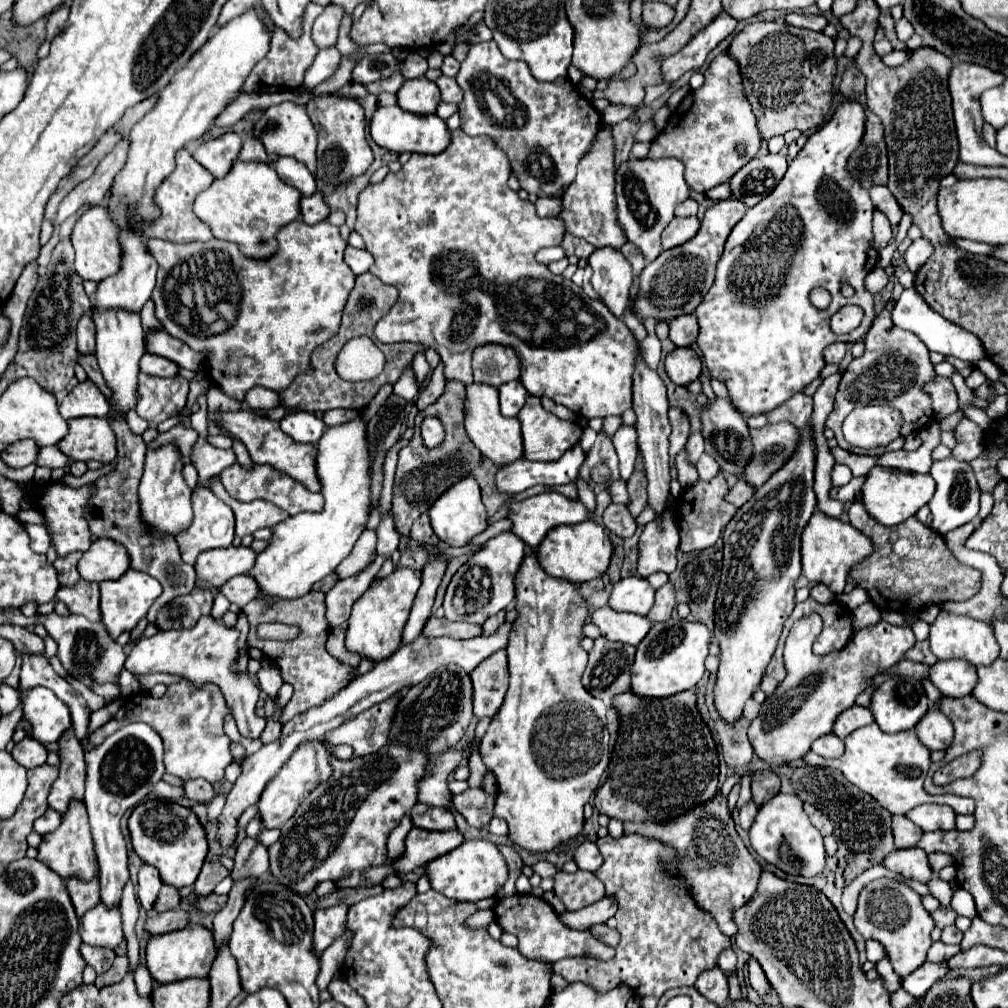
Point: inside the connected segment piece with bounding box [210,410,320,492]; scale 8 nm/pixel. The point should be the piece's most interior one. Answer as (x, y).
(267, 444)

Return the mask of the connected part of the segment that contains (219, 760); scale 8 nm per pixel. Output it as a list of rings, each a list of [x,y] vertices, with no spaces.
[[[186,680],[170,684],[166,694],[154,698],[150,692],[140,692],[124,702],[122,718],[112,718],[108,724],[98,728],[90,740],[92,744],[102,744],[106,736],[128,722],[146,722],[156,728],[160,738],[164,740],[164,766],[168,774],[174,774],[184,780],[204,778],[208,782],[218,782],[224,778],[226,766],[232,762],[230,754],[230,738],[224,732],[224,718],[230,714],[230,708],[224,702],[220,690],[212,684],[194,688]]]

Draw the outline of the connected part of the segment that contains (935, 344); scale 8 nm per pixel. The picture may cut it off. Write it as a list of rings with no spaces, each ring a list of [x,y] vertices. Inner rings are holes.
[[[908,288],[902,292],[902,296],[896,300],[894,308],[892,308],[892,324],[902,328],[902,330],[910,330],[914,332],[932,352],[940,352],[944,356],[956,356],[964,362],[970,362],[970,364],[976,364],[978,360],[982,360],[986,354],[984,354],[984,348],[980,344],[980,340],[970,334],[968,330],[948,322],[944,316],[940,316],[938,312],[934,312],[932,308],[928,308],[928,304],[924,302],[924,298],[918,296],[918,292],[914,288]]]

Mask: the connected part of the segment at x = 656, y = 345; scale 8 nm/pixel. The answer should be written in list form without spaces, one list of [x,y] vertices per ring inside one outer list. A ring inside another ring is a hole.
[[[644,320],[644,326],[646,326],[646,330],[648,330],[648,336],[646,336],[646,340],[640,342],[642,358],[644,358],[644,362],[648,364],[648,368],[652,368],[652,370],[658,368],[660,356],[662,356],[662,344],[660,344],[660,340],[658,340],[656,334],[654,334],[654,324],[656,324],[654,320]]]

